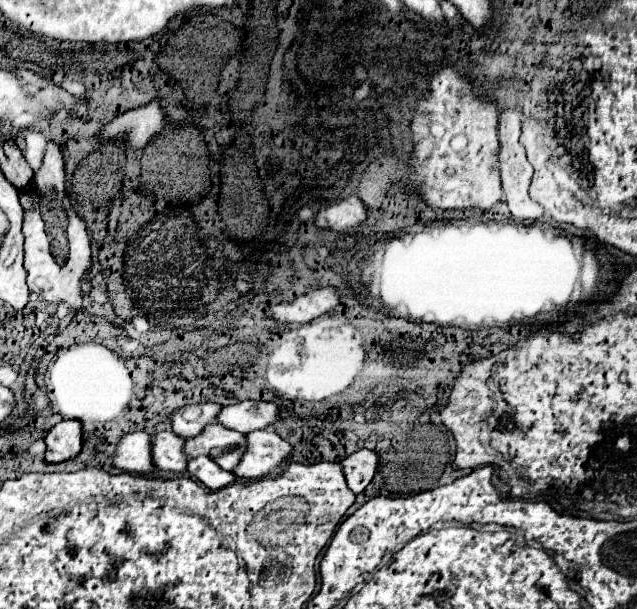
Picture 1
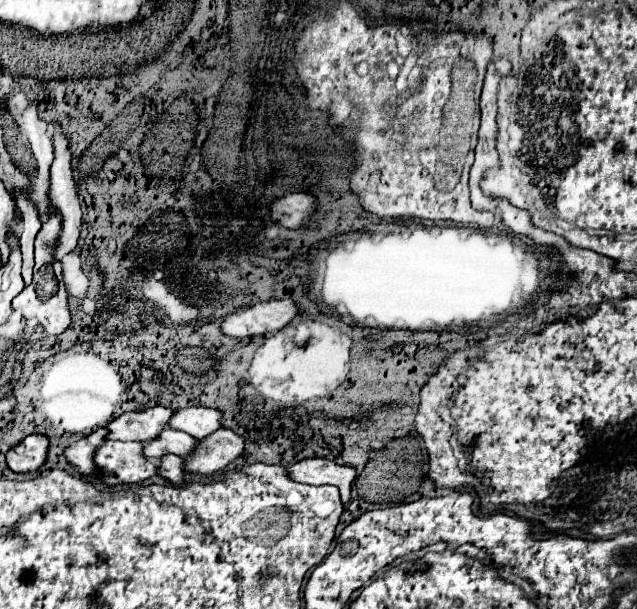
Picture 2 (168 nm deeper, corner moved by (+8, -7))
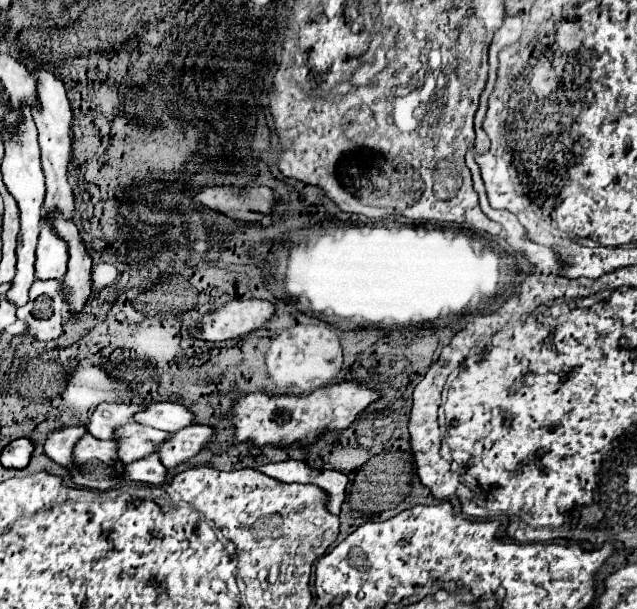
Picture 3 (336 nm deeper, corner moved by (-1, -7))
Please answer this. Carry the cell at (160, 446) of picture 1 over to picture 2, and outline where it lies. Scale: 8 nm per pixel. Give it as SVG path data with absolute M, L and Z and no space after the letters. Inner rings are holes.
M137 441L103 443L95 453L95 463L99 467L99 479L105 485L139 483L157 475L157 461L145 457L143 443Z

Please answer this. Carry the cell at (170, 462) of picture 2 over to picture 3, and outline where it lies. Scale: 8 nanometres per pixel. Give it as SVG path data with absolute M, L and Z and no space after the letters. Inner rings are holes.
M148 455L146 459L138 459L134 463L124 465L122 477L126 481L162 485L164 483L164 477L166 477L166 467L160 463L158 455Z

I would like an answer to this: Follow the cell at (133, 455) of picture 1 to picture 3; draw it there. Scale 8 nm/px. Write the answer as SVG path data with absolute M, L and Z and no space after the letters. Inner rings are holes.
M60 427L48 431L44 455L62 467L72 465L72 447L84 433L86 433L84 427Z

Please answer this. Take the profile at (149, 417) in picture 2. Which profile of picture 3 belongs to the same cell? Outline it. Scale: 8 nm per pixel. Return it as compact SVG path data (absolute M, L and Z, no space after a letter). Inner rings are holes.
M100 403L90 419L86 421L86 431L96 439L114 439L114 429L128 423L142 405L126 405L126 403Z

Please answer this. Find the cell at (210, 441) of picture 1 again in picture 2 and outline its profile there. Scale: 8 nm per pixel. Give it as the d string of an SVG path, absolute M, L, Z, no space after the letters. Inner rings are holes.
M167 427L155 441L145 443L145 455L153 457L153 459L161 459L161 455L189 455L189 451L197 449L199 439L193 439L189 435L185 435L183 431L173 431L171 427Z

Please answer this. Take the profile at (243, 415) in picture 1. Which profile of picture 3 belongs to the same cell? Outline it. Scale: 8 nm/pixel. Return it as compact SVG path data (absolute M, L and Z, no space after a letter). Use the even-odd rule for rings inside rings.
M148 403L142 411L138 411L138 415L134 415L136 423L170 433L192 425L192 419L194 415L178 403Z

